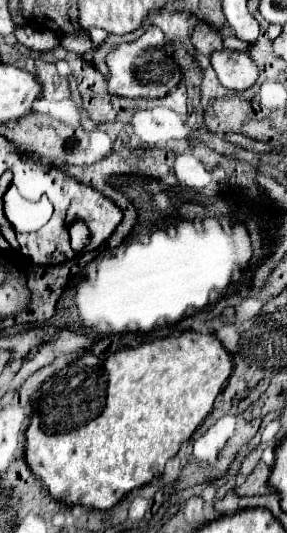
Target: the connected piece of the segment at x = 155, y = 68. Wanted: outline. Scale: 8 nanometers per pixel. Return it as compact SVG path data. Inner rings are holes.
M150 28L142 38L132 44L122 44L106 58L110 68L108 92L122 98L162 98L178 86L182 72L174 58L174 50L158 28Z

